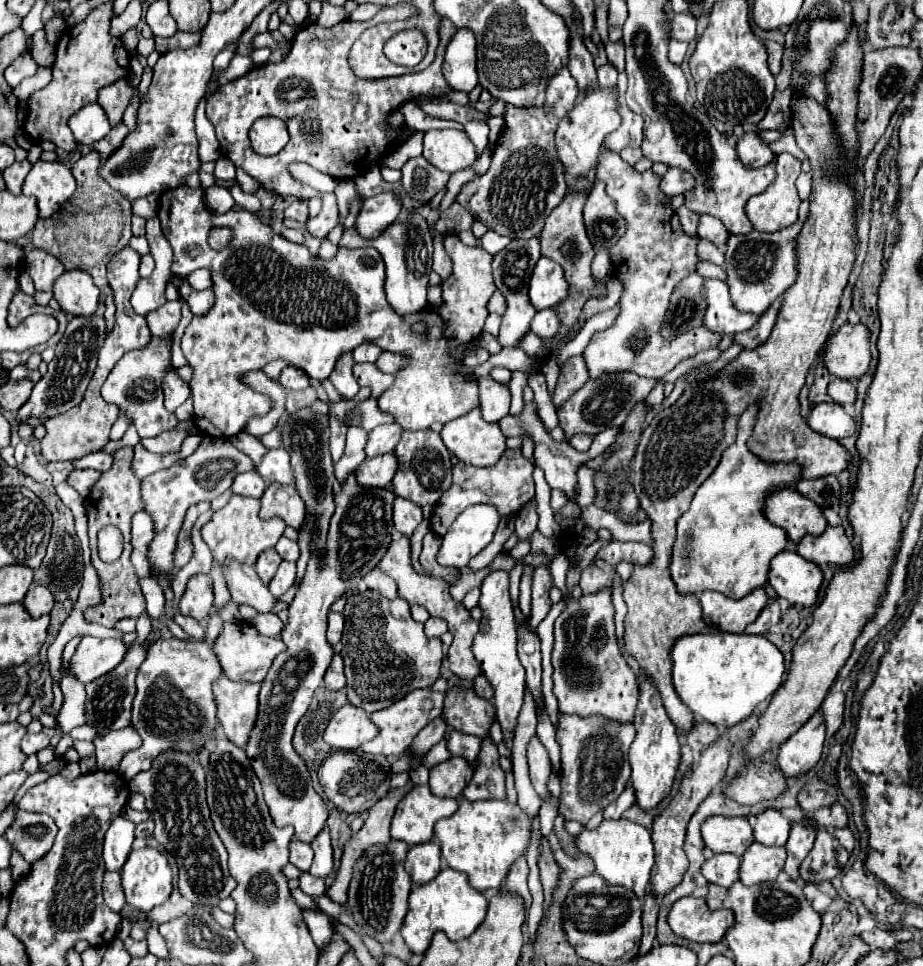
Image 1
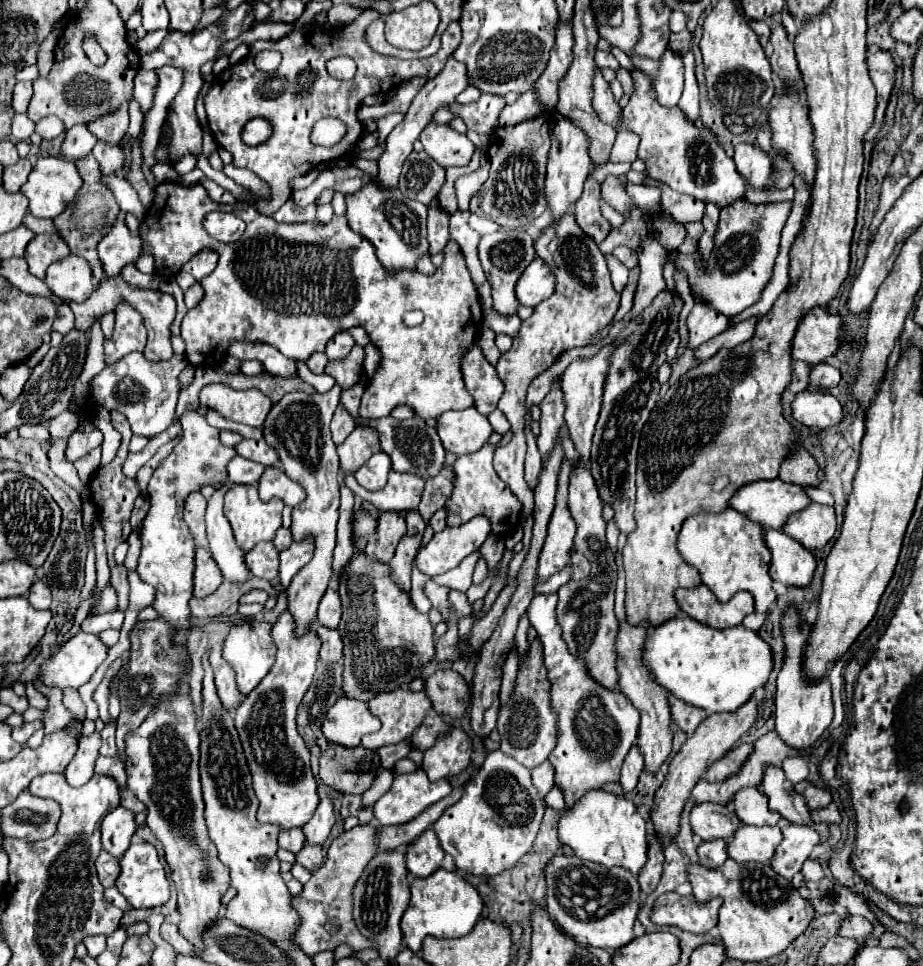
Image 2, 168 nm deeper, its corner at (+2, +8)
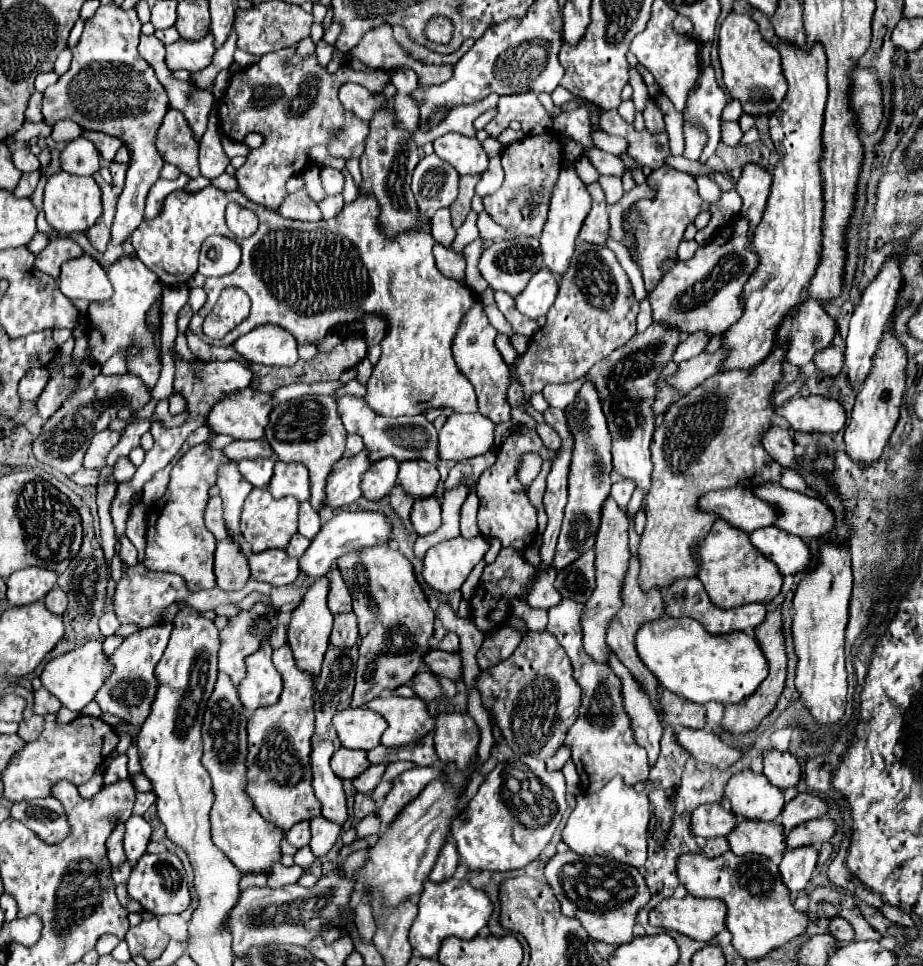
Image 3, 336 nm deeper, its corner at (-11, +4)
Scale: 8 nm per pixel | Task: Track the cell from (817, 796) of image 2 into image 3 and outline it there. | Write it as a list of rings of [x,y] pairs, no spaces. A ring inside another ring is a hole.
[[[799,793],[795,799],[785,803],[785,807],[781,811],[781,825],[785,827],[785,831],[791,831],[799,823],[827,815],[827,811],[829,811],[829,807],[823,799],[819,799],[811,793]]]

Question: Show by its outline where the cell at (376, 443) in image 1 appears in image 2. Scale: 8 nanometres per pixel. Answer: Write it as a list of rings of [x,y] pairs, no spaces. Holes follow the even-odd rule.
[[[364,425],[356,427],[342,445],[338,445],[340,469],[356,471],[364,461],[368,461],[374,453],[380,451],[380,439],[376,429],[368,429]]]

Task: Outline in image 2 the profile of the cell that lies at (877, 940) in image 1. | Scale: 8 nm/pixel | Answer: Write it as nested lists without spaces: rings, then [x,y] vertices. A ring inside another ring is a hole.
[[[850,917],[850,919],[844,919],[840,925],[840,935],[850,939],[866,939],[872,935],[872,931],[874,931],[874,925],[864,917]]]

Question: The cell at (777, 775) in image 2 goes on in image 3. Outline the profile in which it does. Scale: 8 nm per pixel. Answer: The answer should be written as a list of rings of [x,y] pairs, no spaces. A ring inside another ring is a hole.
[[[767,749],[763,755],[763,775],[779,789],[787,789],[787,787],[795,787],[799,777],[801,777],[801,769],[797,759],[789,753],[789,751],[777,751],[777,749]]]

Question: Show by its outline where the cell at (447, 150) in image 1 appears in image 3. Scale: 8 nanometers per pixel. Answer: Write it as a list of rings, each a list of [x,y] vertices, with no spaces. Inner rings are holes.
[[[447,133],[433,141],[437,157],[455,167],[459,175],[479,175],[487,169],[489,157],[481,143],[461,133]]]

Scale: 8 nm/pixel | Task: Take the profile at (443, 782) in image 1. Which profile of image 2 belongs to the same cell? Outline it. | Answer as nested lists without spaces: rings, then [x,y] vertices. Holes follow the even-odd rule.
[[[450,729],[434,747],[424,753],[424,771],[430,781],[452,779],[470,767],[472,741],[462,729]]]

